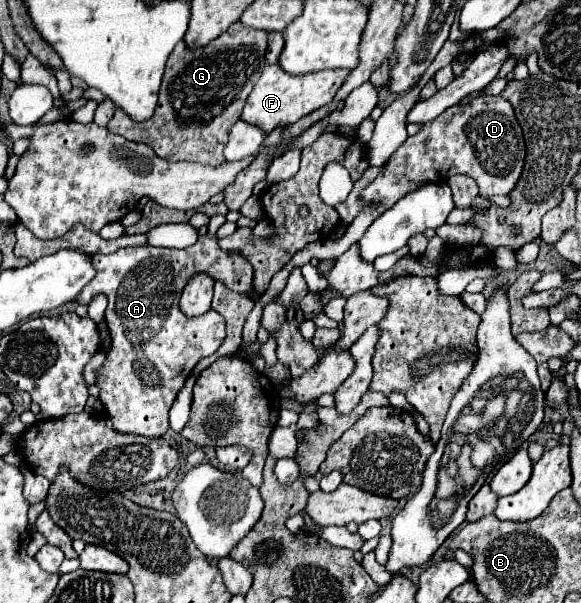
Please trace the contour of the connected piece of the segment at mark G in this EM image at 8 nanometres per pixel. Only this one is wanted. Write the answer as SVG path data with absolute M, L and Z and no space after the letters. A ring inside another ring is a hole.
M233 22L227 32L207 46L187 48L181 40L167 60L155 114L149 120L135 122L127 112L117 108L113 120L107 124L109 132L121 134L127 140L145 142L157 156L171 162L189 160L209 166L225 164L223 150L229 130L241 118L241 108L267 64L267 36L269 32L265 30L253 30L245 28L241 22ZM173 98L177 98L177 110Z

